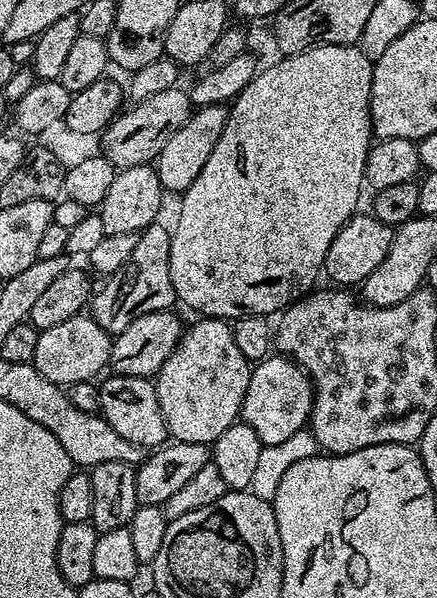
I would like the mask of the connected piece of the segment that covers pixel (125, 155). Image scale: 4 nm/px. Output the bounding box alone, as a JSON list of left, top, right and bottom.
[100,88,190,170]

